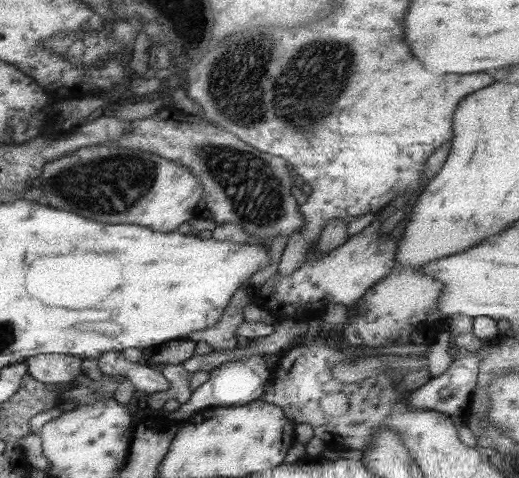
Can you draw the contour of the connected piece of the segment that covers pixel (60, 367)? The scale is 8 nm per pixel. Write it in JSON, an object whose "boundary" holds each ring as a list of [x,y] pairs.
{"boundary":[[[38,354],[23,361],[27,375],[43,384],[68,384],[81,374],[81,359],[71,355]]]}

